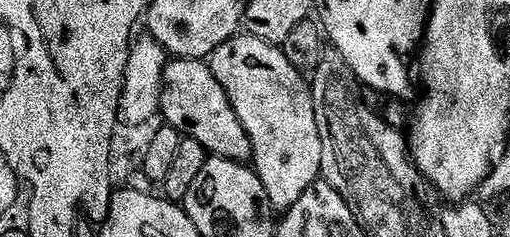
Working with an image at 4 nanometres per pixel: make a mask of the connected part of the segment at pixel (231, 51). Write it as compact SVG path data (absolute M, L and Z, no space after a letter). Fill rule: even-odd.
M249 32L237 34L226 41L214 53L211 67L218 82L226 90L252 143L252 166L267 192L268 200L277 213L291 211L302 194L319 179L322 164L321 131L318 130L309 79L305 73L297 70L279 45L271 44Z

